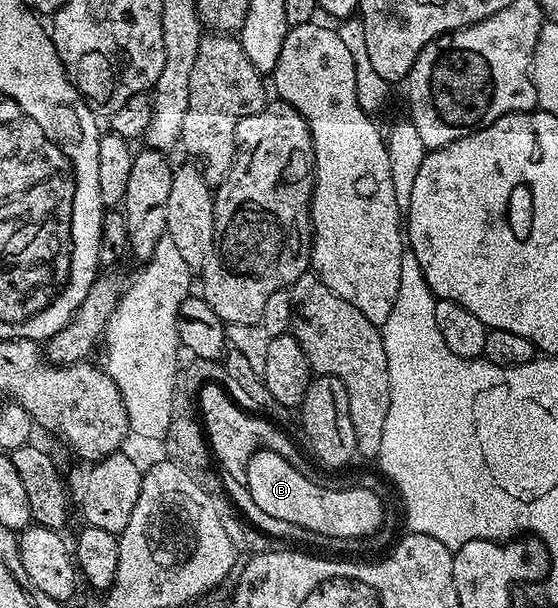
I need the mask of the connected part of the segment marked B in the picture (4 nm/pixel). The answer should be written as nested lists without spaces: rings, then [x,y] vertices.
[[[260,450],[250,460],[243,480],[243,485],[248,486],[248,494],[252,497],[251,505],[275,519],[286,520],[289,524],[296,524],[300,528],[308,529],[313,536],[320,537],[321,534],[324,538],[368,538],[376,529],[385,525],[385,508],[374,492],[360,487],[341,489],[336,484],[319,486],[318,483],[311,482],[303,474],[304,472],[301,467],[290,464],[290,460],[278,456],[278,452]]]

